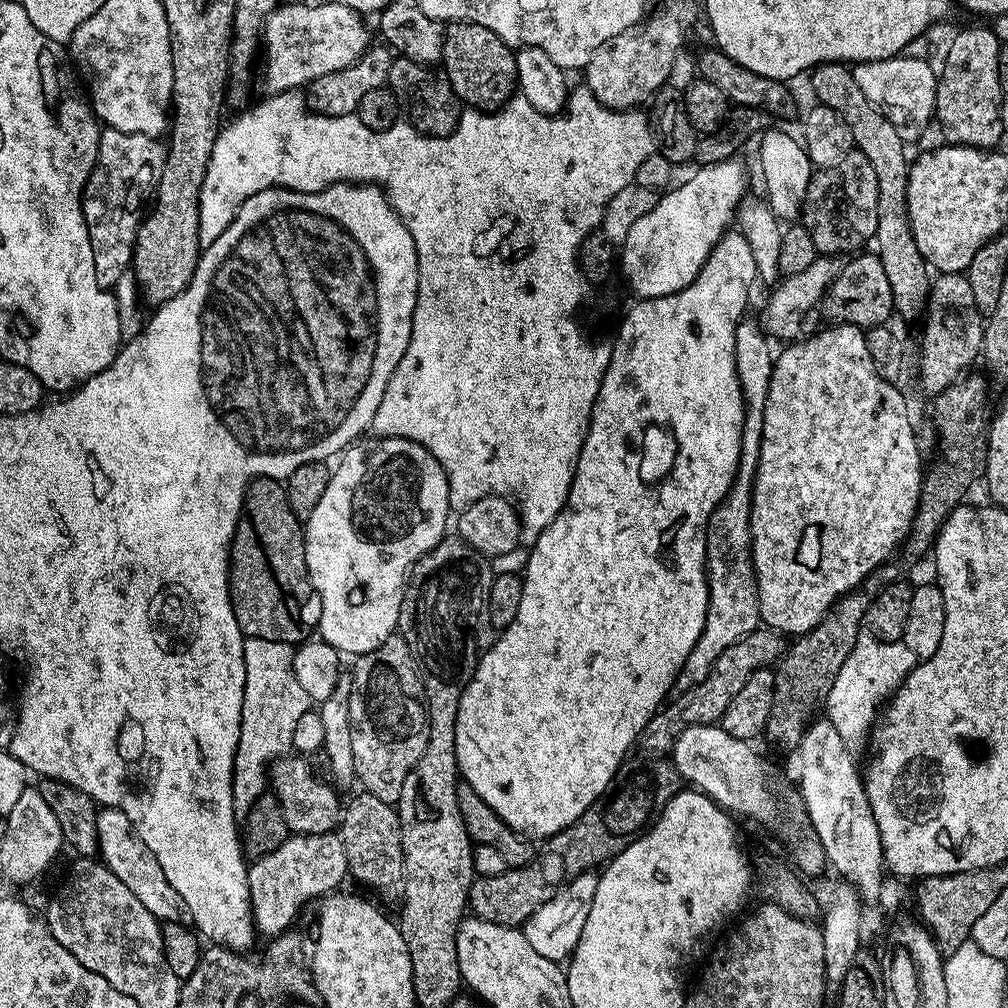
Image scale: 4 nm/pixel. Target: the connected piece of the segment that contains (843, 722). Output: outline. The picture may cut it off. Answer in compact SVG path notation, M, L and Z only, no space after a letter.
M860 635L858 642L854 642L854 650L850 650L850 658L842 662L842 670L838 670L838 678L826 694L826 718L832 723L834 730L838 730L844 744L855 746L869 739L882 705L914 671L917 663L914 650L910 650L901 641Z

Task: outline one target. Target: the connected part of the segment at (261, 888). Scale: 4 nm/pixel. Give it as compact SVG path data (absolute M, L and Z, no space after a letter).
M336 832L321 836L289 835L278 850L255 857L248 870L248 885L252 902L252 917L261 937L275 938L284 934L292 919L304 908L304 903L335 893L348 876L346 850Z

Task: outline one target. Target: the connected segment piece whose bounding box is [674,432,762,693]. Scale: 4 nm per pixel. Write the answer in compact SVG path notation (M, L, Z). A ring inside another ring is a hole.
M742 432L742 450L738 458L738 470L726 498L712 512L706 530L706 562L708 571L708 609L706 610L706 626L702 626L702 634L698 642L694 642L694 650L690 650L690 658L676 675L674 685L677 693L686 692L698 686L708 674L711 666L717 662L718 656L727 647L746 638L751 632L761 627L760 607L758 606L758 590L756 589L756 571L752 565L752 535L750 534L750 510L752 509L752 491L754 478L758 474L758 454L762 446L756 448L756 436L752 432Z

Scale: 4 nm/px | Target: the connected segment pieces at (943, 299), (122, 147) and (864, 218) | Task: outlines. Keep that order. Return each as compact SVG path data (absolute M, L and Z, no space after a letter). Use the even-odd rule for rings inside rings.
M946 272L937 275L931 281L926 303L926 315L923 320L924 345L920 348L920 384L929 392L929 397L935 398L939 392L946 390L946 386L950 386L959 380L965 370L971 369L968 367L981 355L980 347L984 341L986 320L985 317L981 316L978 306L974 302L974 293L972 293L967 275L958 272Z
M104 128L100 134L98 158L94 170L84 187L82 214L86 222L86 230L90 238L90 250L94 250L94 275L98 278L98 286L109 290L115 289L118 278L132 266L132 246L136 242L136 230L140 226L142 211L140 207L144 199L153 195L156 184L164 169L166 155L165 145L159 139L142 134L122 134L122 130Z
M851 151L836 166L822 168L812 173L812 181L806 190L802 205L802 223L810 234L817 253L828 258L840 258L843 252L856 254L864 243L871 241L878 226L878 178L874 174L866 154Z

